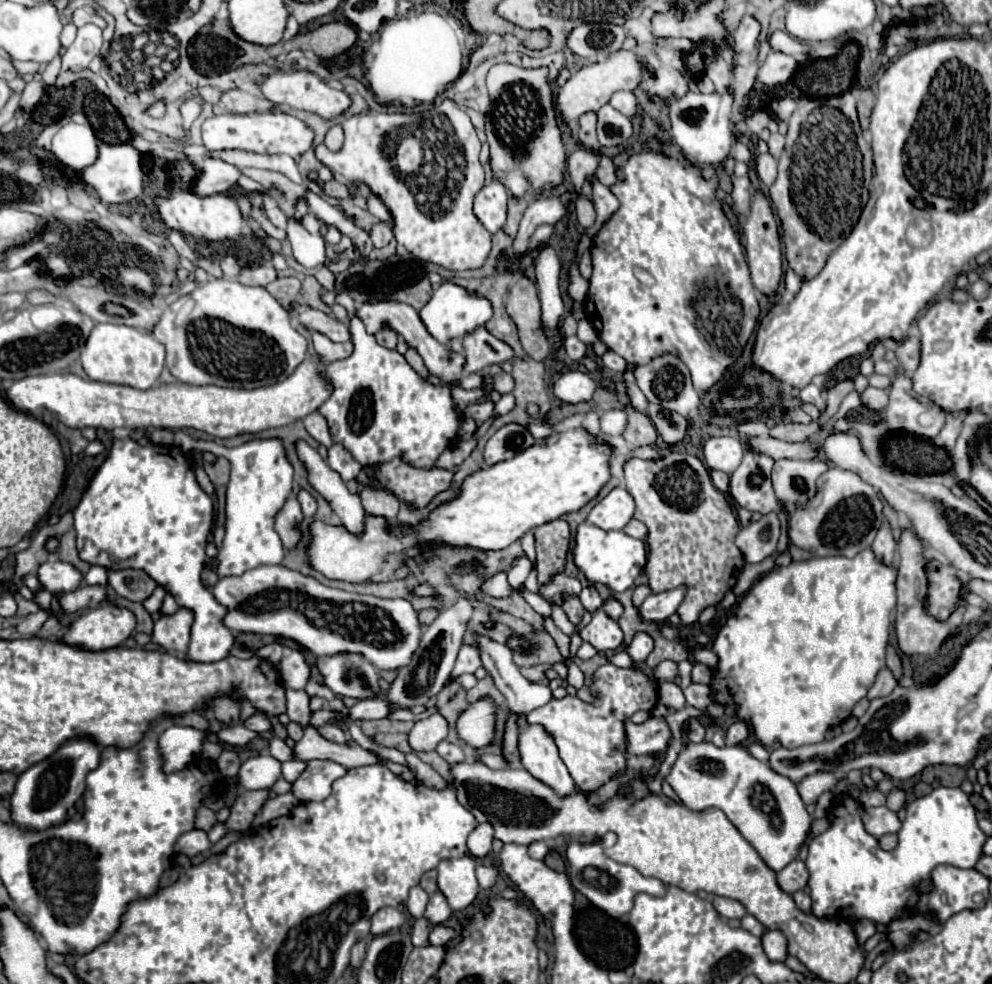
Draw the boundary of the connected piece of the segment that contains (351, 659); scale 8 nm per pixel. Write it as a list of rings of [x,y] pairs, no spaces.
[[[334,655],[318,661],[326,685],[340,697],[370,699],[380,693],[376,669],[360,655]]]

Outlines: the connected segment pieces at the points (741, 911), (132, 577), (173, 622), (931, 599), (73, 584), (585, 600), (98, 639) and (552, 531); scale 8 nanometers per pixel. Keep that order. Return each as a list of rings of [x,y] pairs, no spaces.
[[[712,897],[712,905],[726,919],[742,919],[746,915],[744,905],[740,901],[734,901],[728,897]]]
[[[108,569],[110,587],[124,599],[142,603],[152,595],[156,583],[140,569]]]
[[[178,609],[174,615],[164,615],[154,623],[152,641],[160,645],[162,651],[186,655],[192,621],[194,621],[194,615],[188,609]]]
[[[930,559],[926,563],[926,579],[928,593],[924,609],[926,613],[930,613],[930,617],[946,621],[960,605],[966,605],[966,599],[962,597],[962,581],[954,565]]]
[[[54,559],[40,565],[38,579],[50,593],[54,591],[70,593],[84,583],[84,575],[74,565],[64,563],[64,561],[54,561]]]
[[[584,587],[582,591],[580,591],[580,601],[582,601],[582,605],[584,605],[584,609],[586,611],[596,611],[600,605],[602,605],[602,599],[600,599],[600,595],[598,595],[598,591],[596,591],[596,587]]]
[[[104,603],[74,619],[60,641],[88,651],[104,651],[124,643],[134,627],[136,617],[132,611]]]
[[[554,519],[534,529],[536,535],[536,573],[538,585],[546,585],[554,573],[564,571],[566,553],[570,549],[570,527],[562,519]]]

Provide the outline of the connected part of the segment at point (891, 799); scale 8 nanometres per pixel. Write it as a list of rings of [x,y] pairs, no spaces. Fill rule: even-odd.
[[[896,787],[896,789],[892,789],[886,797],[888,797],[886,807],[888,807],[890,811],[894,811],[894,813],[896,813],[896,811],[900,811],[900,809],[904,807],[904,791],[902,791],[902,789],[898,789],[898,787]]]

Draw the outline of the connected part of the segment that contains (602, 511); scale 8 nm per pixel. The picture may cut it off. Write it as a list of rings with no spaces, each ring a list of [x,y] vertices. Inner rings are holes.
[[[614,487],[602,501],[598,501],[588,521],[600,529],[624,529],[634,515],[634,499],[624,487]]]

